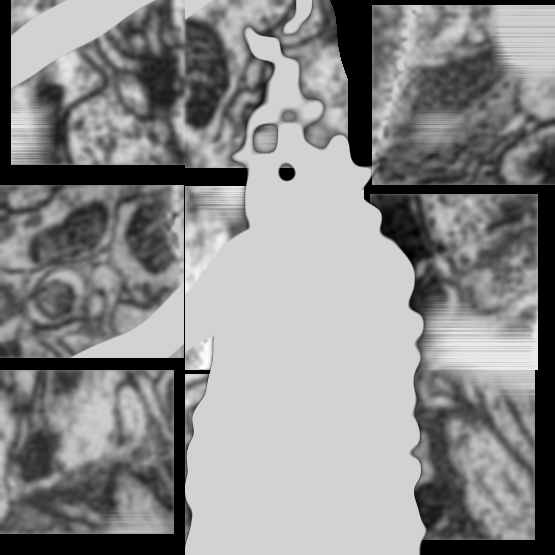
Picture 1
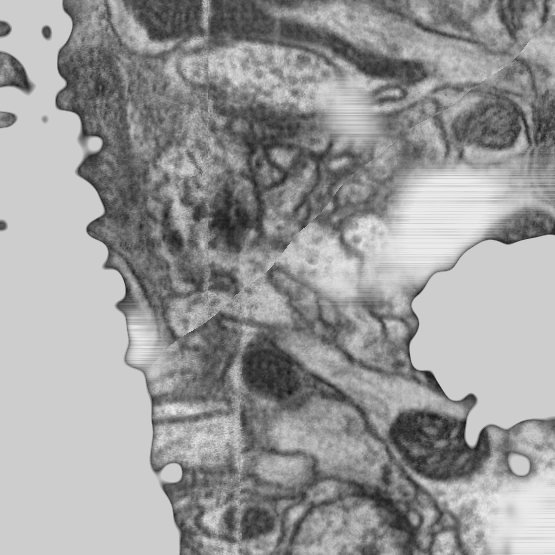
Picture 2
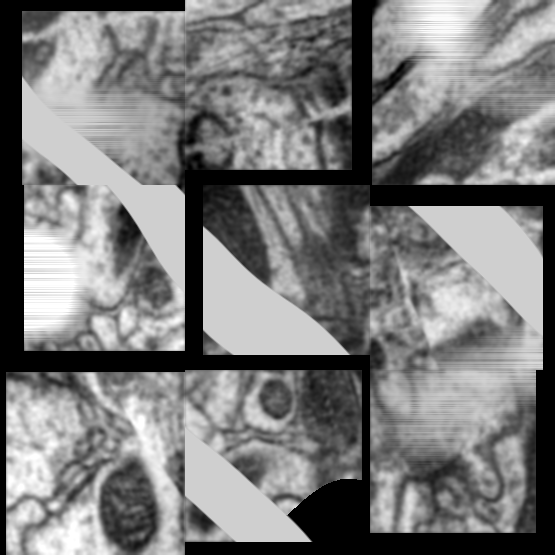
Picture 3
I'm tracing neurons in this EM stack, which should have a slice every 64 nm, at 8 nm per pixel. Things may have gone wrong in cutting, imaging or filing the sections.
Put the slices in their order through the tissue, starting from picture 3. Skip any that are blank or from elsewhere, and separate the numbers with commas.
3, 1, 2

